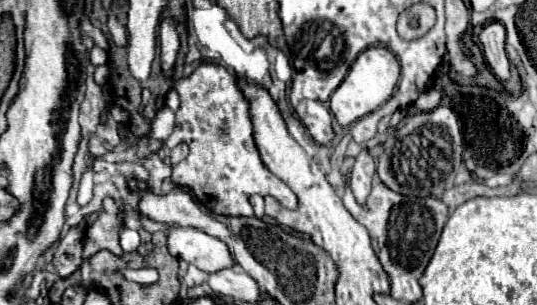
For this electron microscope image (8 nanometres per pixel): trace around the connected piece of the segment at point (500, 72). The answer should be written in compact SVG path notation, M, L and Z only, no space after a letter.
M499 22L485 26L478 36L487 65L497 75L497 79L509 79L509 59L505 51L506 30Z

